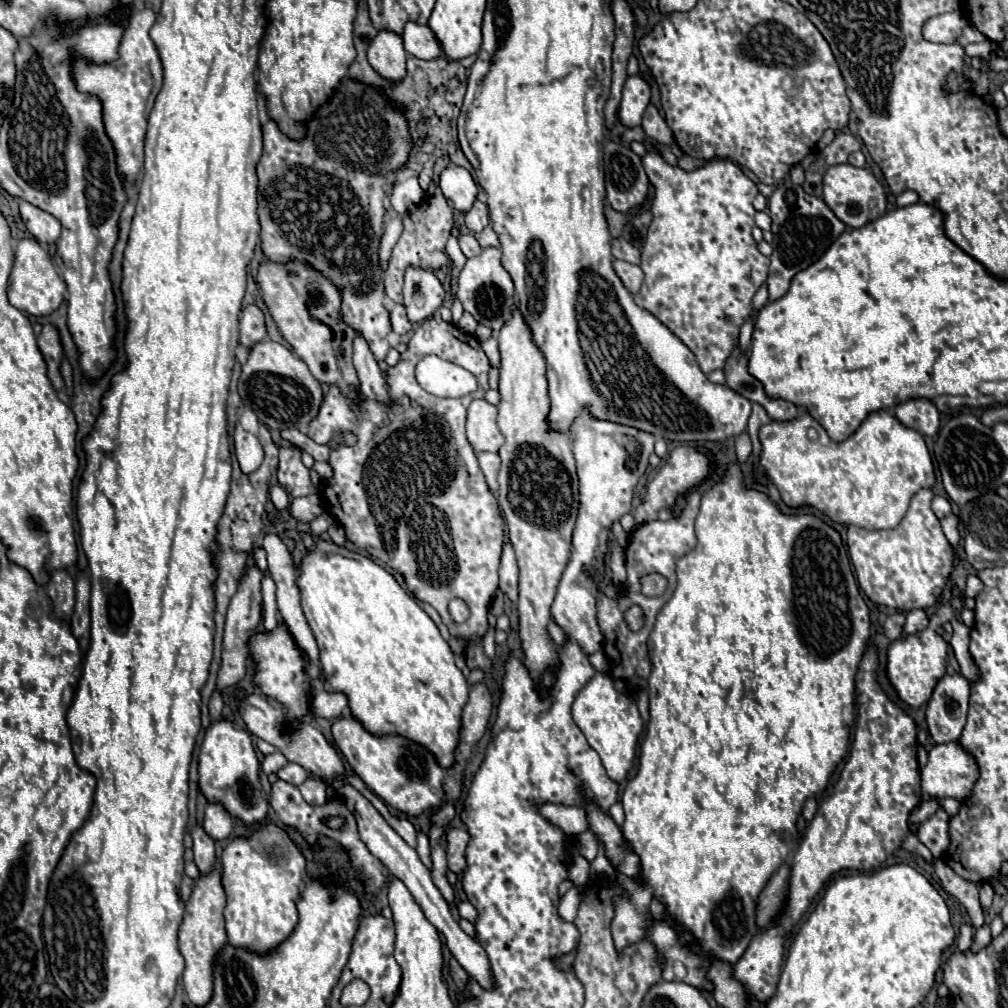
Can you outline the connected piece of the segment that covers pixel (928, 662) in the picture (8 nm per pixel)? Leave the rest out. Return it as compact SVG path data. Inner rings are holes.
M924 629L910 637L898 637L888 645L888 659L886 659L886 677L894 687L900 701L908 707L916 709L928 703L936 681L946 673L946 643L944 639L932 629Z

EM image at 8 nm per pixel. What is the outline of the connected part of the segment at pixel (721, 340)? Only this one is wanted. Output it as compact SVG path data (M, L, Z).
M648 151L642 163L656 193L654 219L640 261L646 277L634 301L684 341L704 373L724 369L742 323L754 317L752 297L766 281L770 265L752 237L756 215L752 201L758 187L726 159L712 159L694 171L682 171Z

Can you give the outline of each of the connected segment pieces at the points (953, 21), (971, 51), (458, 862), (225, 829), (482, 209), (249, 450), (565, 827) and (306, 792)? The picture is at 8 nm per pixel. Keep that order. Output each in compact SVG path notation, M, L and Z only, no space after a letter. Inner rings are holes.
M942 13L922 25L922 37L932 43L954 43L968 21L960 13Z
M972 43L970 47L966 47L966 55L968 57L986 59L986 57L990 57L990 51L992 51L992 45L990 43Z
M450 829L446 833L446 855L448 855L448 869L454 873L462 873L466 869L464 849L470 837L466 829Z
M208 803L206 807L206 813L204 813L204 831L210 835L212 841L224 841L230 831L232 831L232 817L228 813L224 813L224 809L216 803Z
M476 201L472 205L472 209L466 213L466 227L472 231L472 233L478 233L482 231L486 225L488 225L488 207L482 203L482 201Z
M236 425L234 447L236 447L236 459L244 473L252 473L260 467L260 463L264 459L264 451L262 451L262 445L256 439L256 435L244 431L240 425Z
M542 805L540 811L546 819L550 819L556 827L560 827L568 835L580 835L590 827L588 817L586 817L586 809L582 809L582 807Z
M308 778L299 789L310 804L323 805L326 802L327 784L321 780Z

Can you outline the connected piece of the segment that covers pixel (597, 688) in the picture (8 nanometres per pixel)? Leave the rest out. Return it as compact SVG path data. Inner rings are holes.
M596 673L576 695L572 703L572 717L586 735L592 749L596 749L596 753L600 755L608 777L612 777L614 781L622 781L634 763L638 735L644 727L636 701L630 695L616 691L614 681L608 673Z

